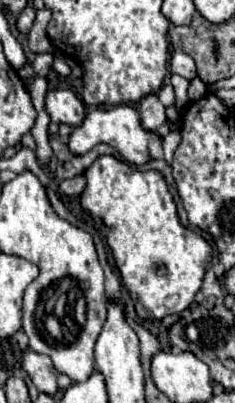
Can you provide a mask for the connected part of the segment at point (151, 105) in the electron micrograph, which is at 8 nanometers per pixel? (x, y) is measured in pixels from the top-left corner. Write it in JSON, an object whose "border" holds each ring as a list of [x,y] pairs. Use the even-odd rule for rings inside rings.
{"border":[[[157,95],[143,97],[137,111],[141,115],[141,125],[145,131],[155,131],[159,125],[165,123],[165,107],[159,103]]]}

